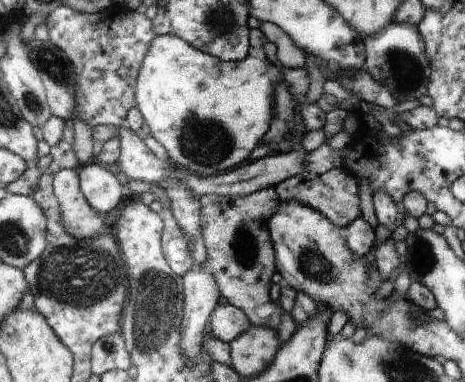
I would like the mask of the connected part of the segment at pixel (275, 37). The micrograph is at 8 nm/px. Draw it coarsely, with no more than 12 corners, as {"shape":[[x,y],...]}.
{"shape":[[278,25],[257,26],[276,45],[277,58],[292,69],[306,69],[305,52]]}

